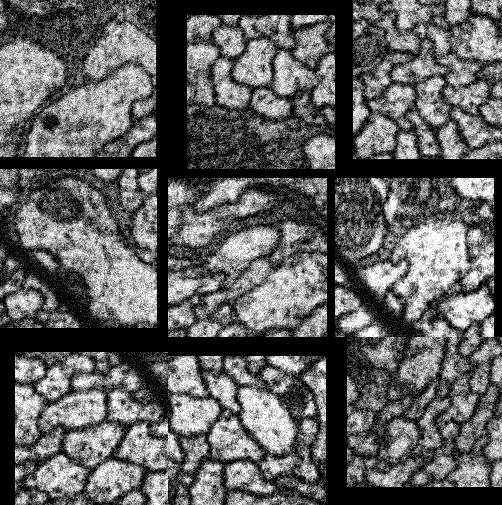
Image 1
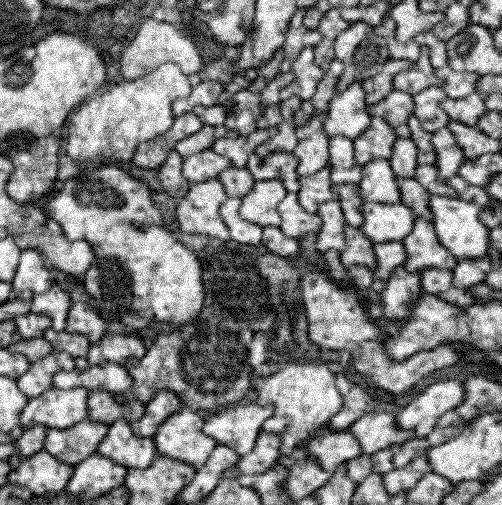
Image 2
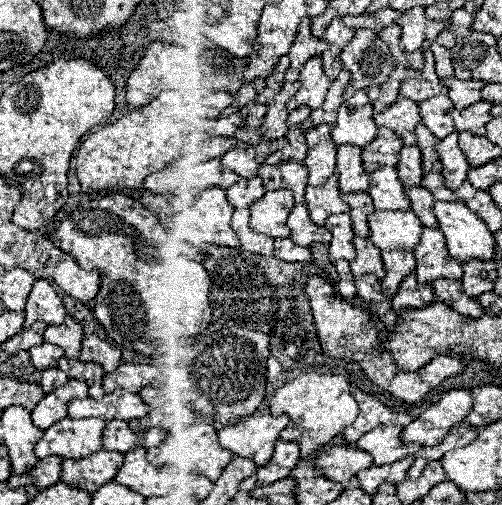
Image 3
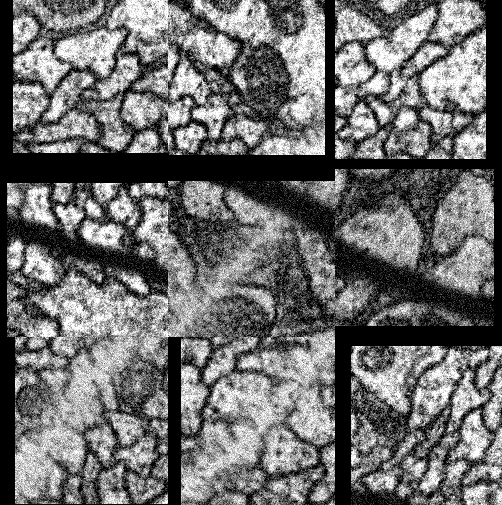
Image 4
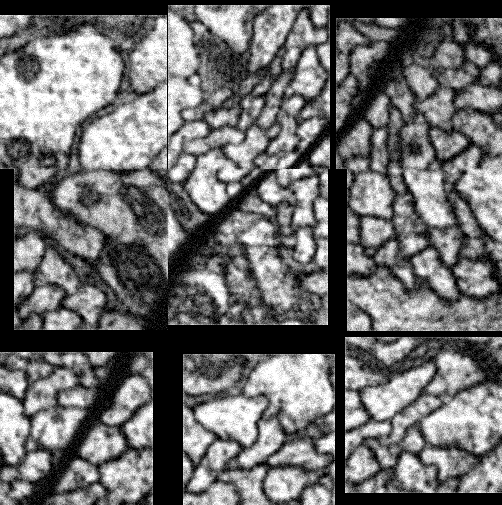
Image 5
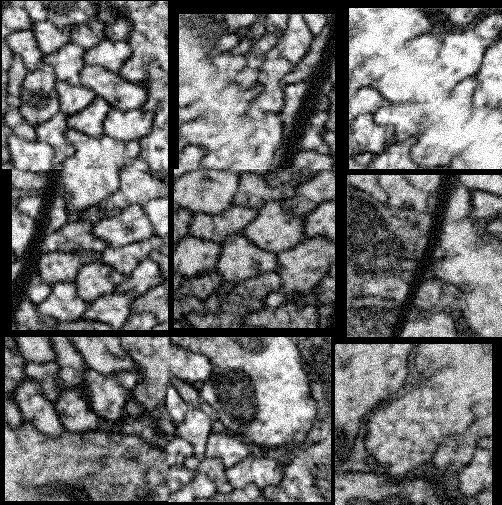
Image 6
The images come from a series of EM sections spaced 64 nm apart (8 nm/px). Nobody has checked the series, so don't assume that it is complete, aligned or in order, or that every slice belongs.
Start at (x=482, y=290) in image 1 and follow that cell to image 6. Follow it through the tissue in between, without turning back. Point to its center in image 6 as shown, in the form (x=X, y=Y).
(x=78, y=236)

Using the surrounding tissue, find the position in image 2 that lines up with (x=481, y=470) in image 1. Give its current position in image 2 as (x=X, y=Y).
(x=324, y=149)

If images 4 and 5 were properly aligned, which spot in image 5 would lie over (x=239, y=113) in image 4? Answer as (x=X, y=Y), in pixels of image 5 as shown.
(x=117, y=313)

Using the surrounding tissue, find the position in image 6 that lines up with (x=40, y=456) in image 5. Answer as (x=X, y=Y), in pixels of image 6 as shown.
(x=178, y=218)

